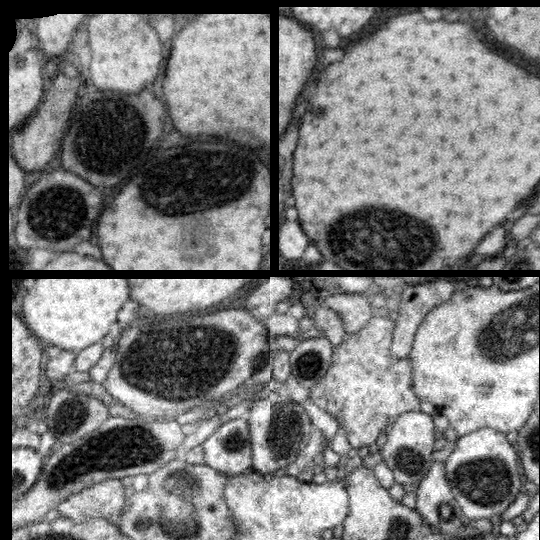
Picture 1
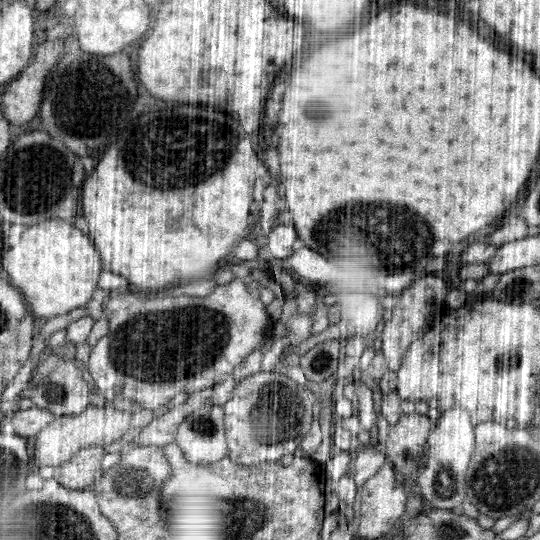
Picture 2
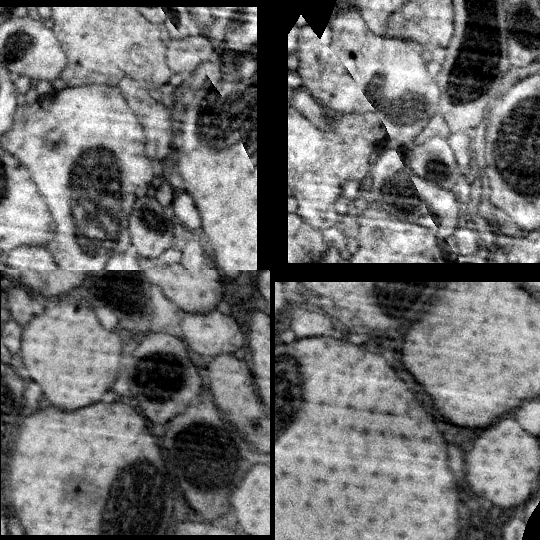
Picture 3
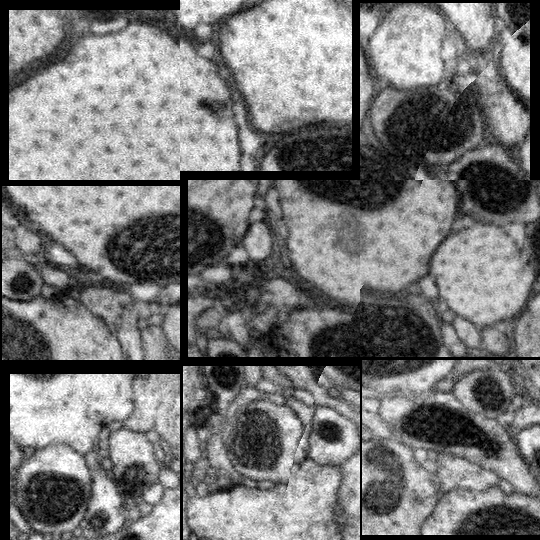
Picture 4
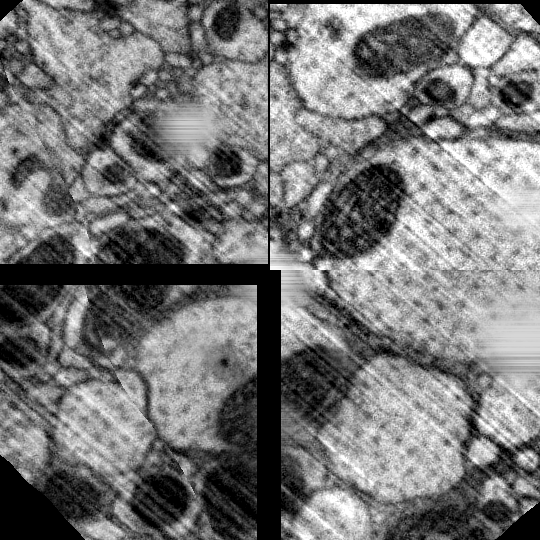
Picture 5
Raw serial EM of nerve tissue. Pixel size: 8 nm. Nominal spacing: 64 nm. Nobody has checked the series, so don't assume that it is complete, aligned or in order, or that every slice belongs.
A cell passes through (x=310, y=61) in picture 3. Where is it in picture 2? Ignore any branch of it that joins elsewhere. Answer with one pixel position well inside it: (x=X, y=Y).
(x=127, y=495)

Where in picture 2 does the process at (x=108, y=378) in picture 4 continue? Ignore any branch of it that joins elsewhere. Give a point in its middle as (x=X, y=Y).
(x=486, y=356)

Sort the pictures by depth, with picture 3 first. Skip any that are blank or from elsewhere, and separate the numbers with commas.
3, 5, 1, 4, 2

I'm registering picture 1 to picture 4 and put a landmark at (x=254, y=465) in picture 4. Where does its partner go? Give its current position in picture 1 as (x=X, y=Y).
(x=281, y=455)

